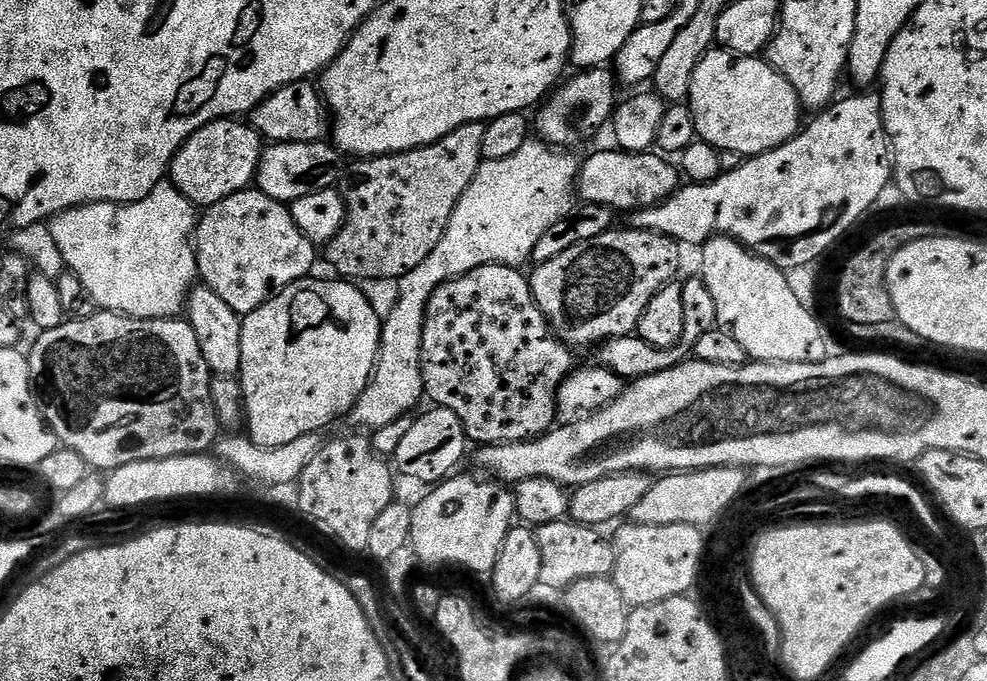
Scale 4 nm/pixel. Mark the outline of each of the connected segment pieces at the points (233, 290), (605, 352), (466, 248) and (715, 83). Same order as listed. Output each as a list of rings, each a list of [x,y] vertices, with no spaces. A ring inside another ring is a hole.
[[[252,186],[203,209],[194,233],[194,247],[196,270],[203,287],[214,290],[214,294],[218,294],[218,298],[222,298],[222,302],[226,302],[226,306],[230,306],[230,310],[234,310],[242,318],[258,310],[282,289],[305,279],[311,273],[308,271],[316,256],[318,260],[317,245],[312,244],[310,238],[302,234],[302,230],[298,230],[291,207],[262,194]]]
[[[702,278],[695,279],[685,279],[682,283],[682,319],[685,323],[682,325],[682,338],[678,347],[655,348],[639,338],[617,338],[599,345],[599,363],[609,368],[611,372],[617,372],[628,382],[639,380],[642,376],[658,374],[662,370],[670,370],[681,364],[680,351],[691,353],[695,349],[698,338],[702,338],[702,334],[717,327],[718,310],[714,307],[714,297],[710,295],[710,290],[706,290],[706,282]]]
[[[529,138],[526,142],[526,146],[522,146],[522,150],[518,150],[516,153],[510,154],[510,158],[485,160],[481,163],[480,168],[474,174],[474,178],[470,182],[470,186],[466,186],[466,194],[462,194],[462,198],[458,198],[458,206],[454,206],[454,214],[450,214],[450,222],[448,223],[446,234],[442,234],[442,242],[438,242],[438,246],[434,246],[434,250],[430,250],[426,262],[414,266],[414,270],[410,270],[410,274],[400,277],[398,281],[400,297],[397,298],[396,305],[389,310],[388,316],[386,312],[380,326],[380,353],[376,359],[376,368],[372,371],[372,377],[366,386],[366,390],[362,390],[358,402],[353,406],[350,413],[350,420],[353,420],[356,424],[361,424],[364,428],[368,428],[364,430],[375,430],[382,426],[390,426],[390,422],[398,422],[398,418],[417,411],[416,403],[418,403],[419,400],[423,401],[425,399],[424,383],[422,382],[422,326],[424,325],[424,315],[426,314],[428,299],[434,294],[434,290],[438,290],[438,286],[442,286],[447,280],[452,280],[455,276],[466,274],[470,270],[474,270],[483,264],[524,266],[525,263],[527,265],[529,261],[531,261],[534,246],[538,246],[538,241],[542,239],[542,234],[546,234],[546,230],[550,230],[550,226],[554,226],[554,222],[558,222],[563,216],[568,216],[574,210],[574,205],[578,200],[576,180],[580,176],[580,166],[582,163],[581,157],[578,158],[576,155],[577,153],[575,151],[554,148],[551,144],[546,144],[539,138]]]
[[[723,50],[706,53],[694,70],[686,103],[692,112],[699,139],[720,151],[737,151],[745,158],[761,156],[764,152],[782,146],[786,141],[792,140],[802,127],[802,105],[794,86],[790,86],[787,78],[772,67],[767,59],[755,56],[734,56]]]

